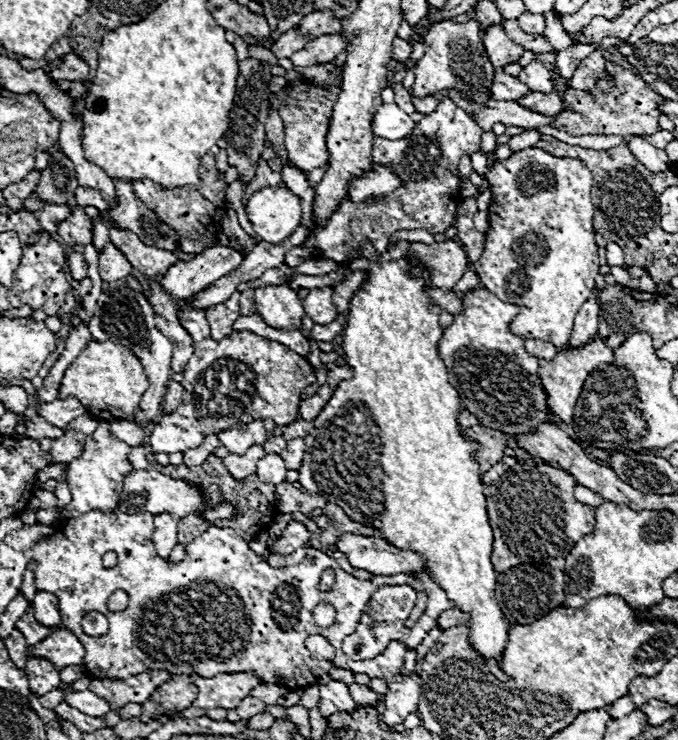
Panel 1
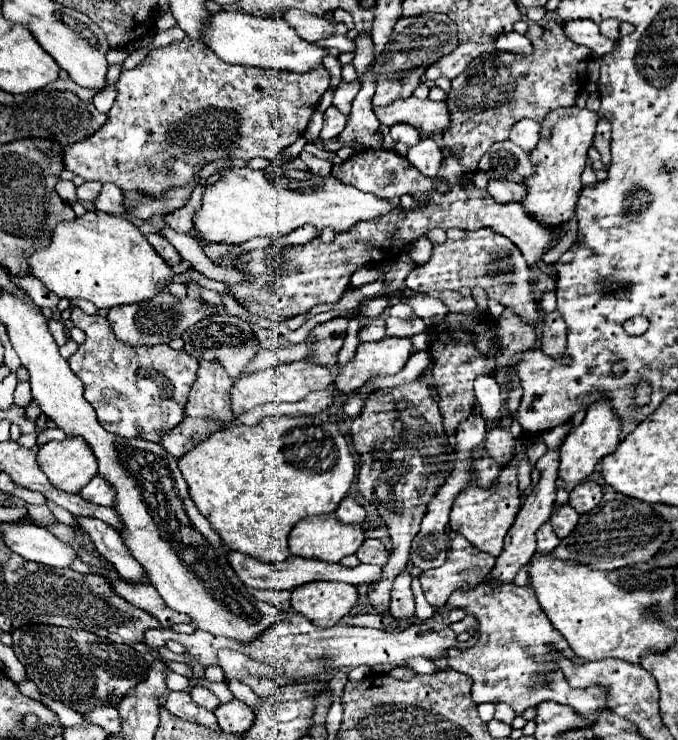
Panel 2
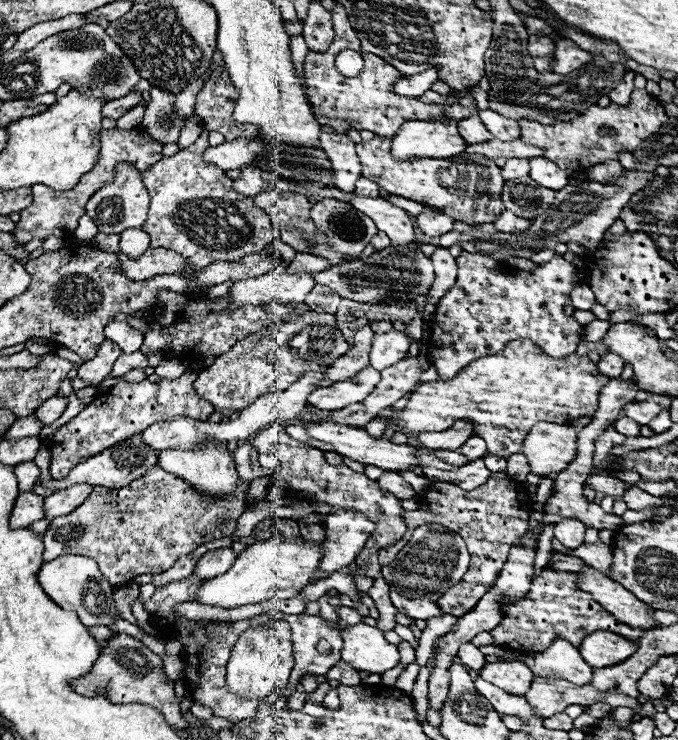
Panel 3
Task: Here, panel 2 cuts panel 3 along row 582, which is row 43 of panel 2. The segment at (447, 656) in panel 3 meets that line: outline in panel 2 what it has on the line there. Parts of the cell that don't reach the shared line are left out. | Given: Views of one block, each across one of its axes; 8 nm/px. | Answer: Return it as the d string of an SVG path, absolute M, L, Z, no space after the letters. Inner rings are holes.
M506 32L506 34L500 34L498 38L496 38L496 48L500 50L500 52L516 52L516 54L528 54L528 52L532 52L532 42L526 38L526 36L522 36L522 34L518 34L518 32Z

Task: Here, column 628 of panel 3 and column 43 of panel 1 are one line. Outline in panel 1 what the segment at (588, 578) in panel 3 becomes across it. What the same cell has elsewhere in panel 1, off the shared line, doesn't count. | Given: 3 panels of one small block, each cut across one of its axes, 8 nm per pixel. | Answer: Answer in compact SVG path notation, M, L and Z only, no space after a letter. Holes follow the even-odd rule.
M36 592L36 598L32 602L34 616L42 626L50 628L60 628L62 618L60 618L60 608L58 608L58 598L48 592Z

